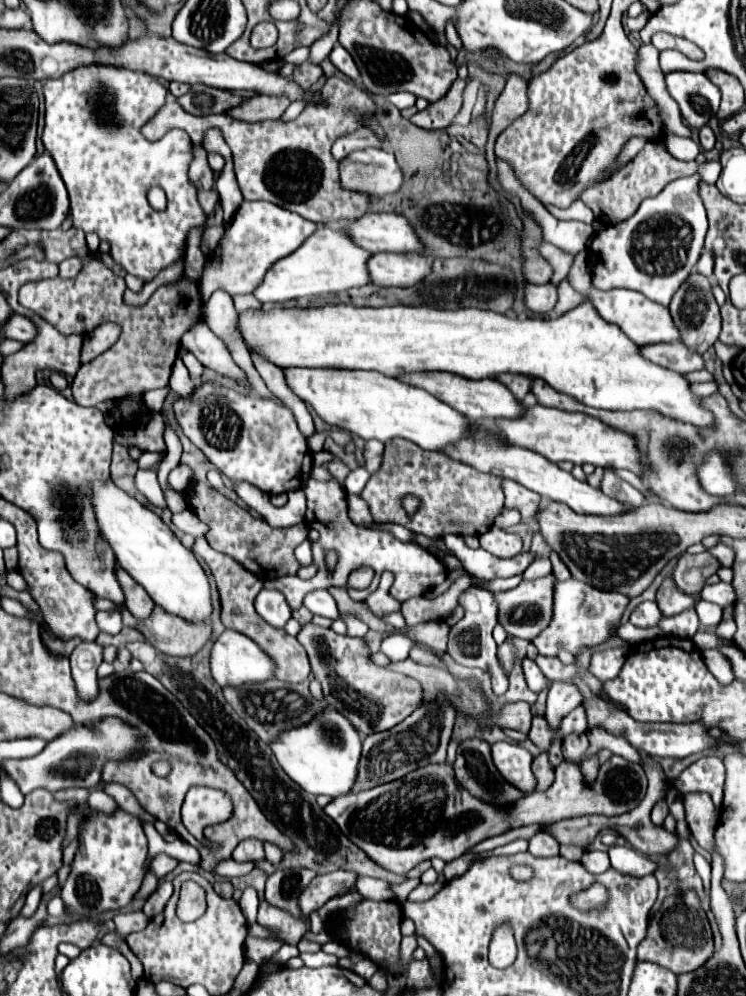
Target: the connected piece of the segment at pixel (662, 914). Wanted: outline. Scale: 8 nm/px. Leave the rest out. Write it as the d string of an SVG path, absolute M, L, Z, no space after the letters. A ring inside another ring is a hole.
M689 889L687 893L683 893L683 905L681 895L665 897L661 907L649 921L647 937L637 947L637 959L657 963L661 967L671 969L677 975L683 975L703 967L711 957L713 957L713 933L705 909L701 907L699 895L693 889Z

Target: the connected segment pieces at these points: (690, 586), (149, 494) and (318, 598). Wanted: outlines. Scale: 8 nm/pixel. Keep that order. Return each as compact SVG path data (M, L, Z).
M707 551L699 555L683 553L673 569L673 581L681 591L693 595L703 589L705 579L713 575L717 569L719 569L717 559L711 557Z
M152 469L137 471L134 477L137 490L145 495L150 504L166 508L167 504L158 483L157 474L153 473L156 473L156 471Z
M317 589L305 595L303 605L313 613L329 619L337 619L337 605L335 599L325 591L325 589Z

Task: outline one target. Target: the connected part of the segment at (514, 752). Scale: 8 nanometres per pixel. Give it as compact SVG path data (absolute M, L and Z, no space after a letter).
M499 741L491 745L491 753L493 763L497 763L497 769L509 783L526 793L534 791L536 781L531 768L533 755L527 749L509 741Z

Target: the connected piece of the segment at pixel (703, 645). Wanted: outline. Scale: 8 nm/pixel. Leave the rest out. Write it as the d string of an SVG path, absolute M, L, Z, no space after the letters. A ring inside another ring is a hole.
M697 631L697 633L695 633L695 637L693 637L693 643L695 643L701 651L705 651L705 649L715 649L715 647L719 647L723 641L721 641L715 633Z

